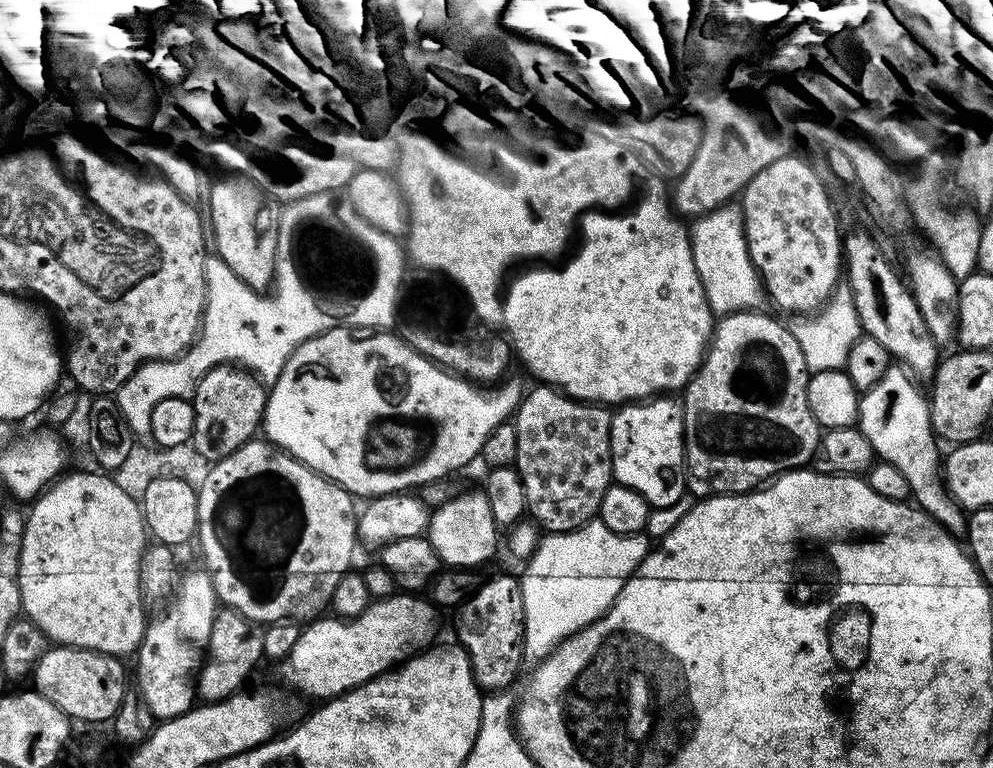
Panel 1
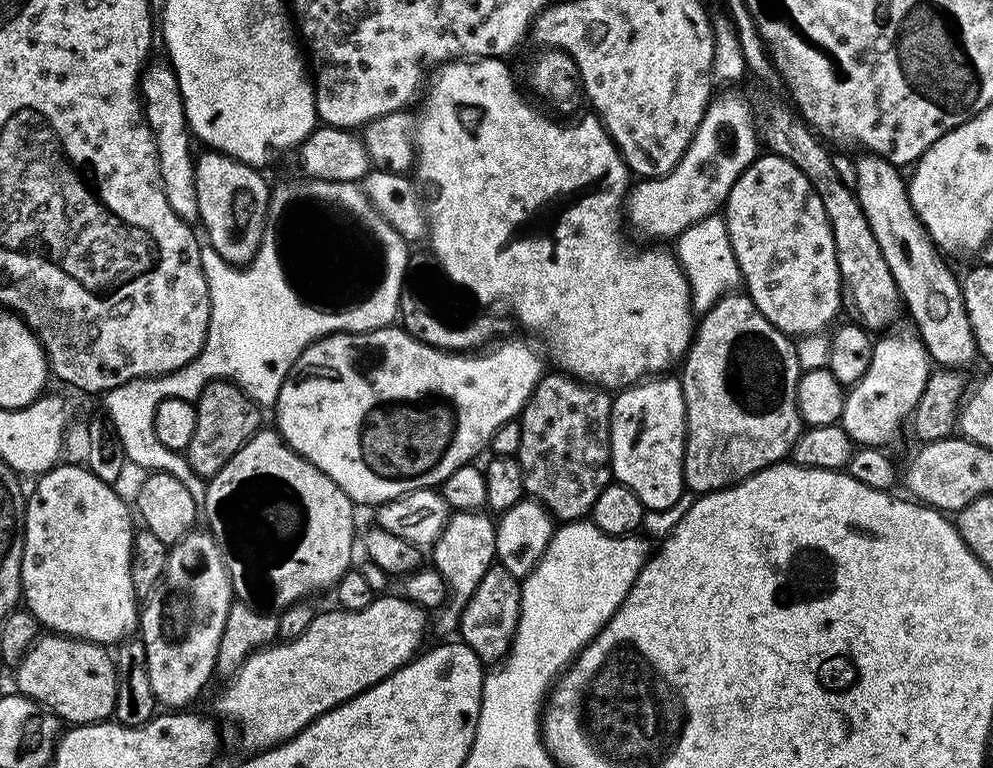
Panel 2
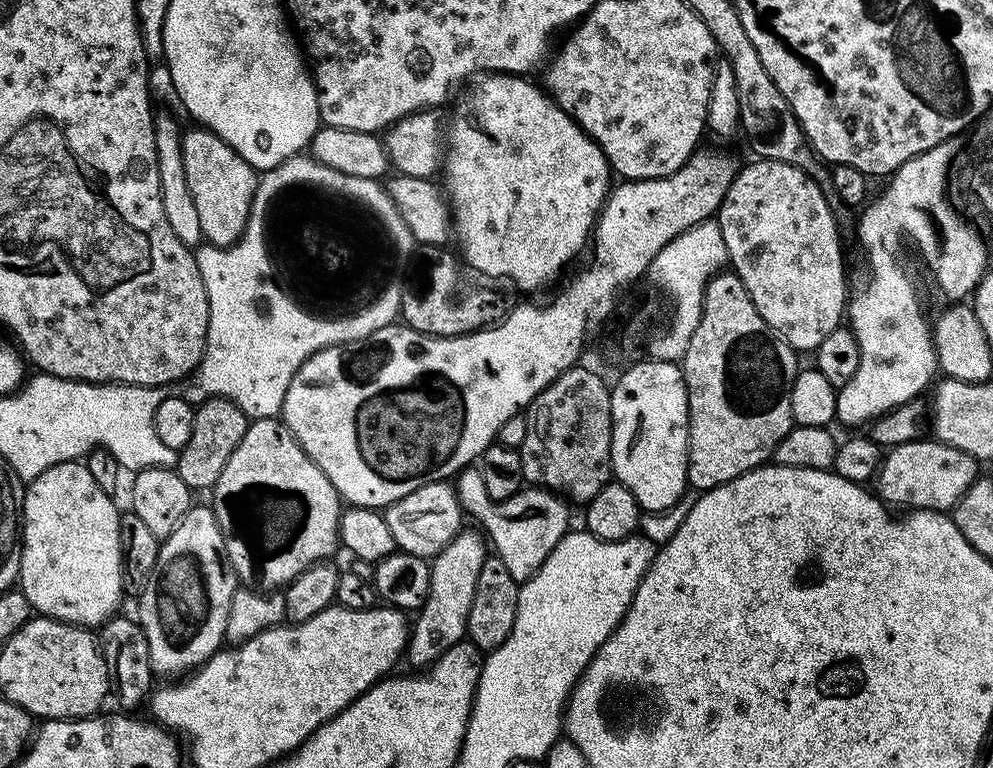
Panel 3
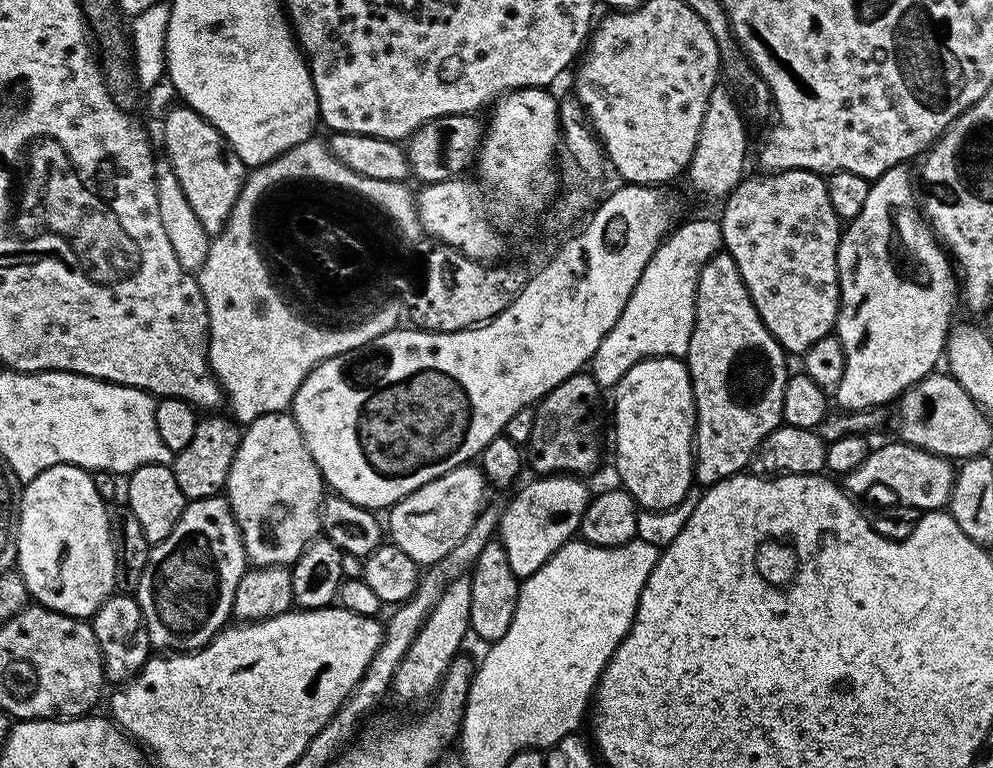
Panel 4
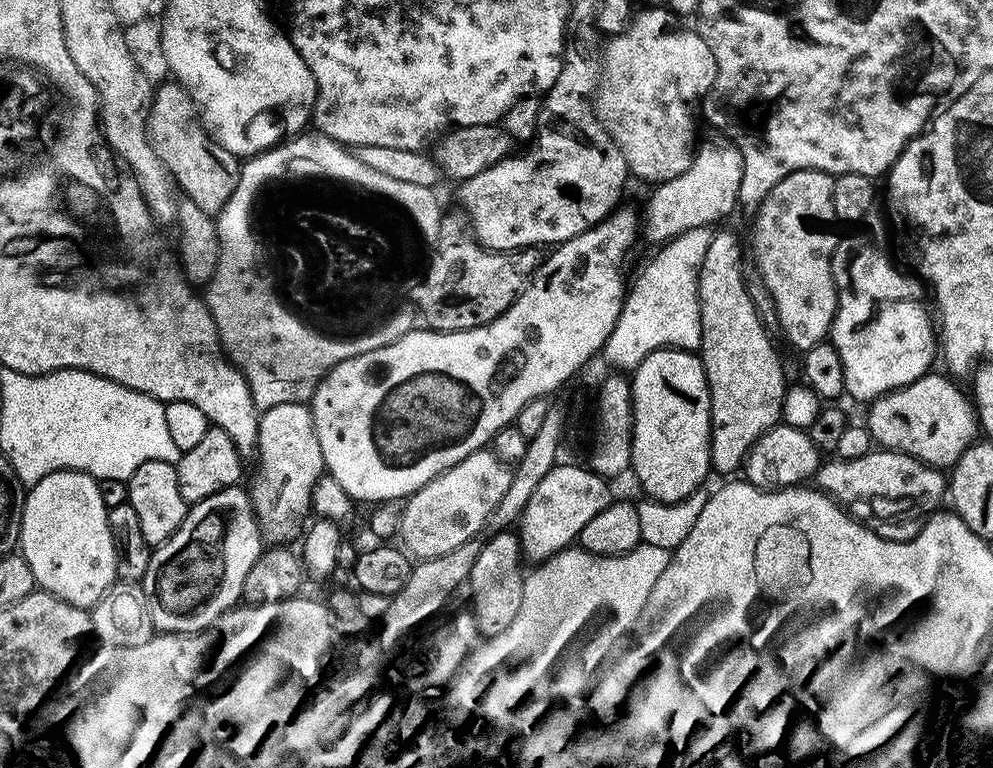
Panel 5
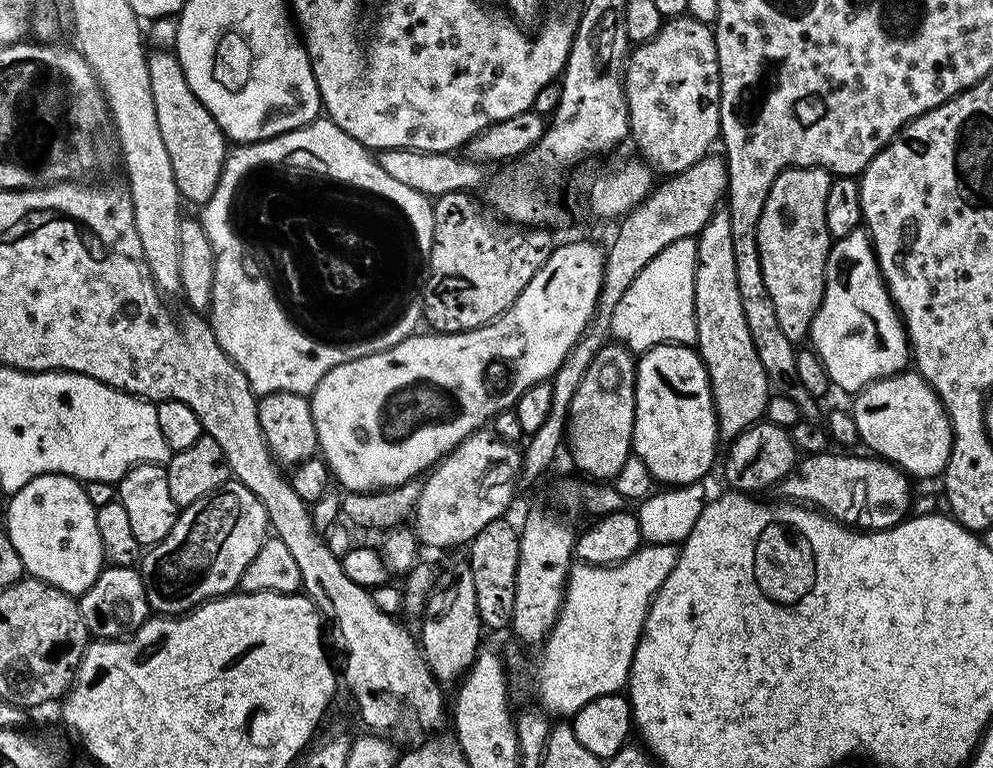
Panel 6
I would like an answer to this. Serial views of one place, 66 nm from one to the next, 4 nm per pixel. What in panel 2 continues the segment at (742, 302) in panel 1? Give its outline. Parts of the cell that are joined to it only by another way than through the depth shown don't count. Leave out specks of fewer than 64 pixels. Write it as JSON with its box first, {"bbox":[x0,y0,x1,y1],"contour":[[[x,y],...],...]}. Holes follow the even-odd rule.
{"bbox":[675,214,741,313],"contour":[[[720,214],[708,216],[691,224],[685,232],[681,232],[675,241],[675,255],[681,265],[686,266],[686,275],[689,285],[698,301],[701,313],[708,312],[725,294],[731,293],[735,284],[741,283],[740,267],[734,258],[734,250],[730,246],[728,227],[724,225],[724,217]]]}

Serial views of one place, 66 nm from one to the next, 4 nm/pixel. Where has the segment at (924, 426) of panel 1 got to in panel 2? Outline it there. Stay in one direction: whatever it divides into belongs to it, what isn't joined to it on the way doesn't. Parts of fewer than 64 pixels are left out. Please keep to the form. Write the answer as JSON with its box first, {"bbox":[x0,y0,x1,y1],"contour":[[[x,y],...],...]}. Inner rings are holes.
{"bbox":[838,334,930,449],"contour":[[[892,334],[881,335],[873,343],[870,366],[866,370],[866,374],[862,374],[862,378],[858,383],[847,389],[844,398],[844,409],[838,421],[840,427],[846,430],[846,434],[853,442],[866,448],[887,449],[888,444],[894,443],[899,438],[900,427],[903,424],[905,427],[912,411],[916,409],[918,398],[922,398],[922,390],[926,386],[930,375],[928,352],[924,349],[924,344],[920,341],[919,336],[915,334],[909,334],[909,336],[888,335]]]}

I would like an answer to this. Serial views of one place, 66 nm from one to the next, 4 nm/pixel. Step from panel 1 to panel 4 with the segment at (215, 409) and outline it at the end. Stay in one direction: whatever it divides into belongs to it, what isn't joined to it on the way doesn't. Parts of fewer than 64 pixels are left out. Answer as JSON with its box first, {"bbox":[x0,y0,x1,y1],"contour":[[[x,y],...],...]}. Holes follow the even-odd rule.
{"bbox":[170,414,242,502],"contour":[[[220,414],[205,415],[208,416],[205,420],[204,417],[197,419],[194,438],[190,438],[190,442],[181,452],[175,453],[170,465],[174,479],[188,502],[219,496],[225,491],[230,466],[240,445],[242,432],[237,421],[227,415],[226,417],[216,415]]]}

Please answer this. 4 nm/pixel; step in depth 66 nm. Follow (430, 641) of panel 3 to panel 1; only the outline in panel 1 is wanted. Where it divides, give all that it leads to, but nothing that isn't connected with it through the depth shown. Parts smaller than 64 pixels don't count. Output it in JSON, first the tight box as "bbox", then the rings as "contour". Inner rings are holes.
{"bbox":[426,490,498,570],"contour":[[[460,490],[429,515],[426,539],[431,542],[441,565],[448,567],[449,564],[454,568],[452,570],[469,570],[486,563],[495,554],[496,532],[498,525],[494,522],[494,513],[490,510],[490,502],[486,502],[484,491]]]}

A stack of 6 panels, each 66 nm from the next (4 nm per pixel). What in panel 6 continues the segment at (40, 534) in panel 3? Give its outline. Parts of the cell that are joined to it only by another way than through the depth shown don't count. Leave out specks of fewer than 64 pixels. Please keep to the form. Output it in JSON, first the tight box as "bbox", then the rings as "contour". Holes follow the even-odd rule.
{"bbox":[6,473,106,597],"contour":[[[50,473],[36,477],[11,493],[12,501],[8,504],[8,525],[6,525],[10,542],[14,550],[18,550],[18,558],[22,558],[25,573],[75,597],[79,597],[81,592],[90,590],[100,571],[106,567],[102,538],[98,534],[97,505],[92,504],[84,488],[87,487],[72,476]]]}

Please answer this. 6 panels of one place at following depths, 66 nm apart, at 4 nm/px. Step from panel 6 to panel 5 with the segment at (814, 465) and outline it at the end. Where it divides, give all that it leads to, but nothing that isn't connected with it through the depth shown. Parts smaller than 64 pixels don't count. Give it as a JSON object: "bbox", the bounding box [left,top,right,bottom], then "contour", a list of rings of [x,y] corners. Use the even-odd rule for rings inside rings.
{"bbox":[814,450,946,522],"contour":[[[873,450],[862,454],[862,458],[849,460],[825,459],[816,471],[814,484],[864,522],[871,521],[875,504],[877,514],[884,516],[891,508],[900,512],[908,512],[911,508],[936,510],[941,507],[940,499],[943,501],[946,496],[946,476],[941,469],[932,468],[908,454],[887,450]]]}

